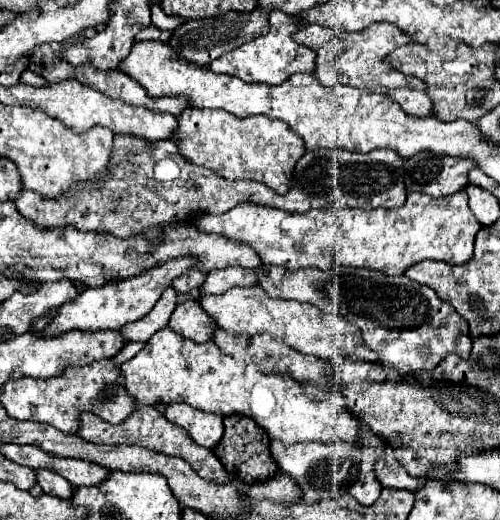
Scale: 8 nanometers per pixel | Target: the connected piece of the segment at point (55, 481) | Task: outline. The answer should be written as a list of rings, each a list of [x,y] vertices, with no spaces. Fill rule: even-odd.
[[[37,470],[37,484],[43,488],[45,494],[57,496],[61,500],[69,500],[73,494],[73,486],[59,474],[53,474],[51,470]]]

